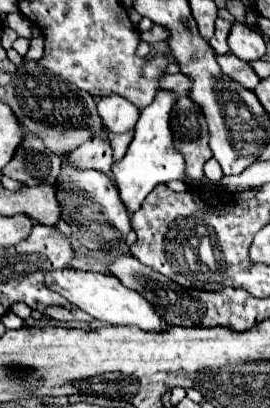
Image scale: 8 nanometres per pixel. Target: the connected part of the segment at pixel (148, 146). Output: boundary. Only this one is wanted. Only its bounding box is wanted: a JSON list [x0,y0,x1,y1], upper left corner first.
[111,91,185,213]

